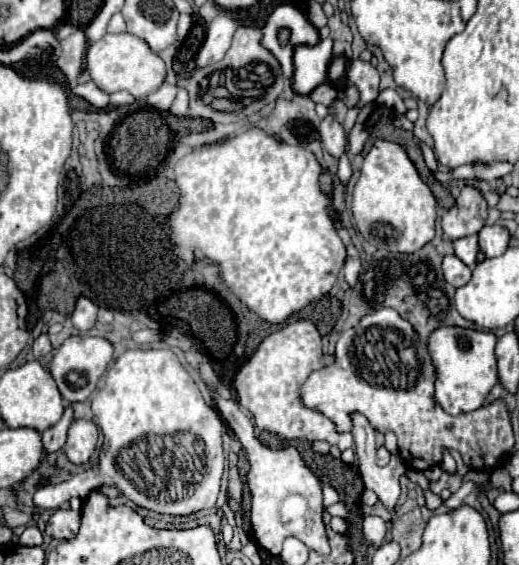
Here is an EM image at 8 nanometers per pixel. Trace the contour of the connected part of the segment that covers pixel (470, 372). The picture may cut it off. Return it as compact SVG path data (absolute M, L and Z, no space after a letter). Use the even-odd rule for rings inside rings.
M439 327L429 335L429 353L435 365L435 399L451 415L475 411L483 405L487 393L497 385L495 341L491 331L475 331L463 327Z

